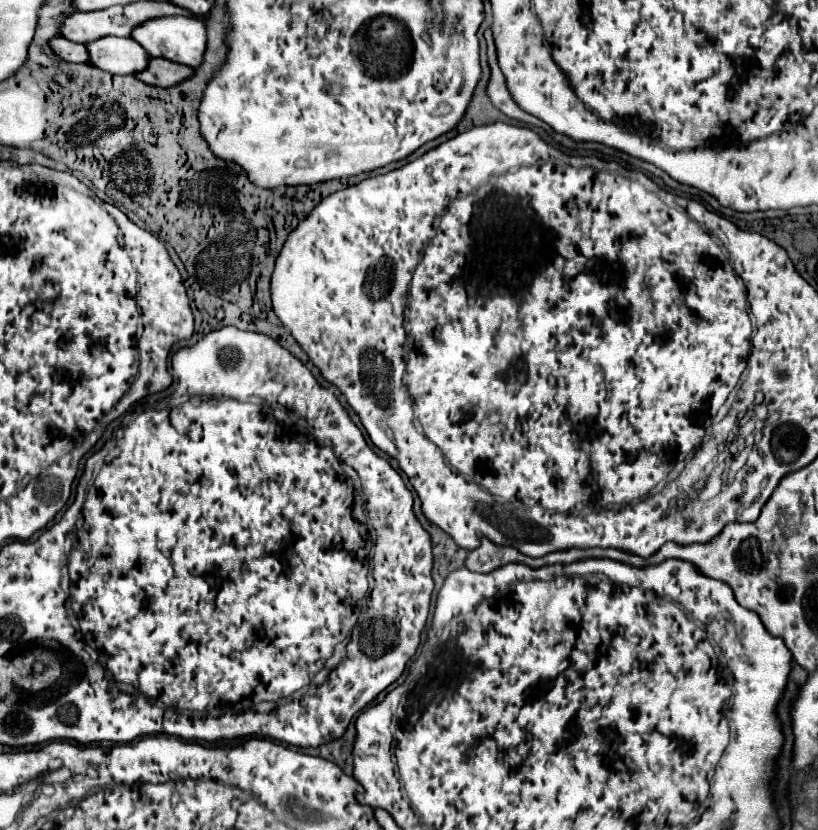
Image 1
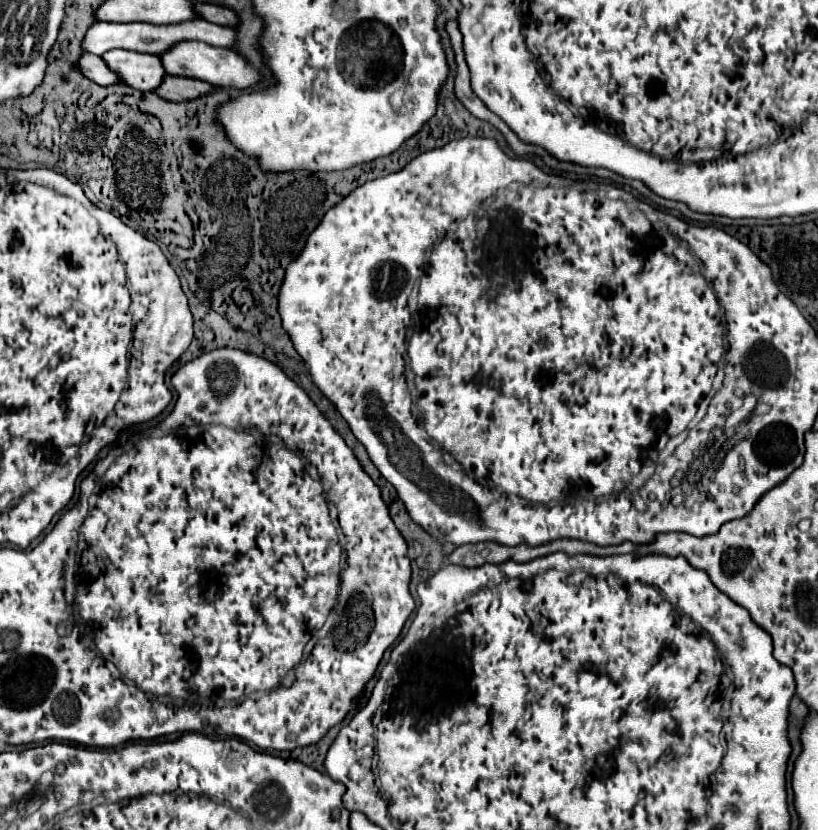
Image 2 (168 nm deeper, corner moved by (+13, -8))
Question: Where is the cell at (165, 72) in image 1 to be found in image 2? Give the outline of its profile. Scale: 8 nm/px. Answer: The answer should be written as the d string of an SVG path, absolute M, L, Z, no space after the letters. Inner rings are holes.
M167 76L163 80L163 86L159 86L159 90L155 90L161 98L171 100L171 102L187 102L187 100L195 100L201 96L207 96L213 92L213 86L209 82L203 80L195 80L195 78L181 78L181 76Z

